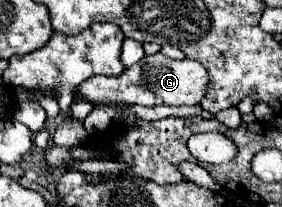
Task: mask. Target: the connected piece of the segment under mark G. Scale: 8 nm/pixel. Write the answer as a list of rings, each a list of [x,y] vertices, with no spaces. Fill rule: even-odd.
[[[163,54],[141,58],[137,64],[127,68],[121,76],[93,76],[85,80],[77,96],[87,98],[93,104],[139,104],[139,106],[195,106],[201,102],[207,90],[207,74],[199,62],[193,60],[171,60]]]

